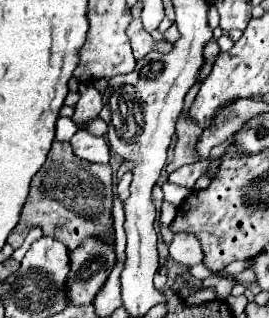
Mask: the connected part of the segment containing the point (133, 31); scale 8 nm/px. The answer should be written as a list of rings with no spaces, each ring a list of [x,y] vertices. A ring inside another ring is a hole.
[[[139,17],[131,21],[131,25],[127,27],[127,35],[129,35],[129,39],[131,39],[131,47],[133,47],[135,59],[145,57],[149,51],[161,51],[161,53],[171,51],[171,43],[167,43],[167,41],[155,41],[155,39],[143,29]]]

